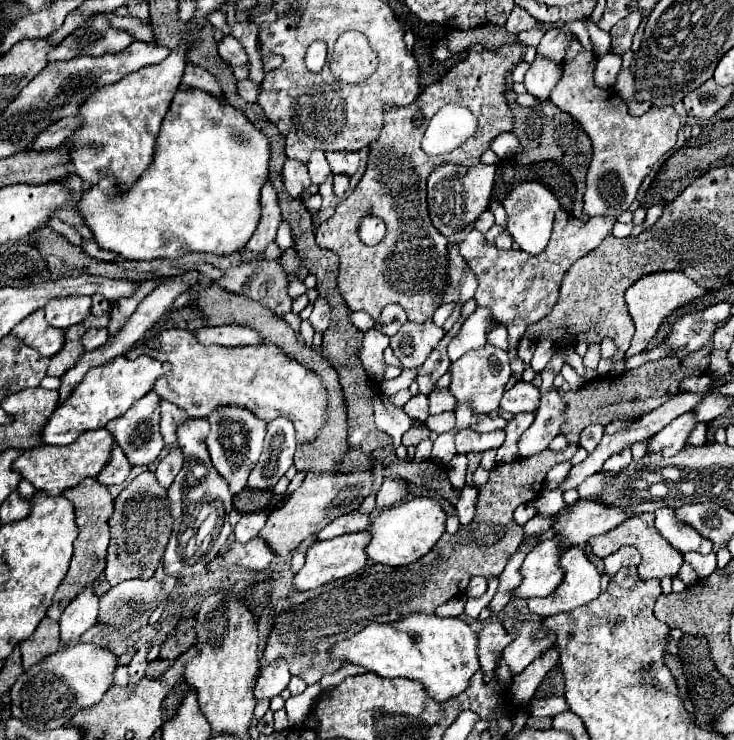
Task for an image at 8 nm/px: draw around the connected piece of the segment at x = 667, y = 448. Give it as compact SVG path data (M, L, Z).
M692 411L678 416L672 424L668 424L656 436L652 436L652 440L648 442L648 452L650 454L660 454L660 456L678 454L694 426L696 426L696 420L694 420Z

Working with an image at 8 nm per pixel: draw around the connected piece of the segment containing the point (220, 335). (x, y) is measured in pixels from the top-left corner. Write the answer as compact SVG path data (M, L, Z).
M238 324L203 327L196 332L196 338L206 346L220 344L220 346L230 346L230 348L252 346L252 344L264 342L264 338L260 334L256 334L256 330L246 328L246 326L238 326Z

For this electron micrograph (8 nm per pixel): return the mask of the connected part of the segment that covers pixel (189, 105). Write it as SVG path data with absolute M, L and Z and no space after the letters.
M188 88L188 90L178 90L174 94L174 100L170 104L170 110L162 122L158 140L156 140L156 158L152 162L152 166L142 174L142 178L128 190L128 192L118 192L116 184L112 178L102 178L102 182L98 182L96 186L92 186L90 190L84 190L82 200L78 202L80 214L86 220L86 226L94 232L94 238L98 242L100 248L104 250L112 250L116 254L120 254L124 260L154 260L154 258L178 258L186 252L210 252L216 256L230 256L234 252L240 252L246 242L250 240L250 236L254 234L258 220L260 220L260 190L268 180L268 160L270 160L270 146L268 146L268 138L266 134L262 134L244 114L240 114L234 106L230 106L224 100L214 98L212 94L198 90L198 88Z

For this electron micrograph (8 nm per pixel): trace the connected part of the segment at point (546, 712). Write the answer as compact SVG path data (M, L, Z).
M546 696L542 700L534 698L530 702L532 716L556 716L566 710L570 710L570 706L566 704L566 698L562 698L562 696Z

